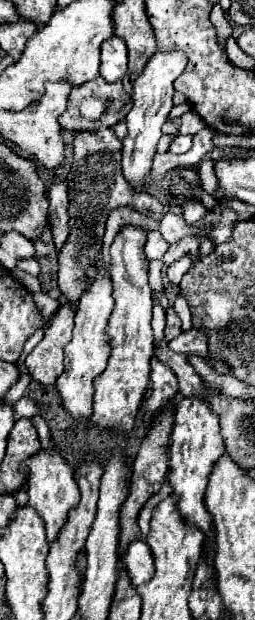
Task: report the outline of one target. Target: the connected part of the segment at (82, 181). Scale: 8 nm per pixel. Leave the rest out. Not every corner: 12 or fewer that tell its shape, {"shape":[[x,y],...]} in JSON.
{"shape":[[112,128],[78,130],[68,174],[70,240],[58,256],[68,300],[88,284],[110,210],[138,194]]}

